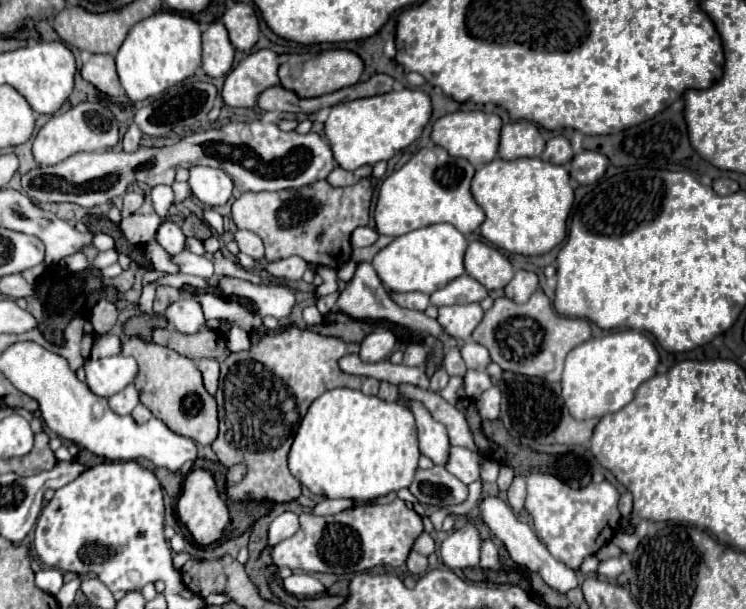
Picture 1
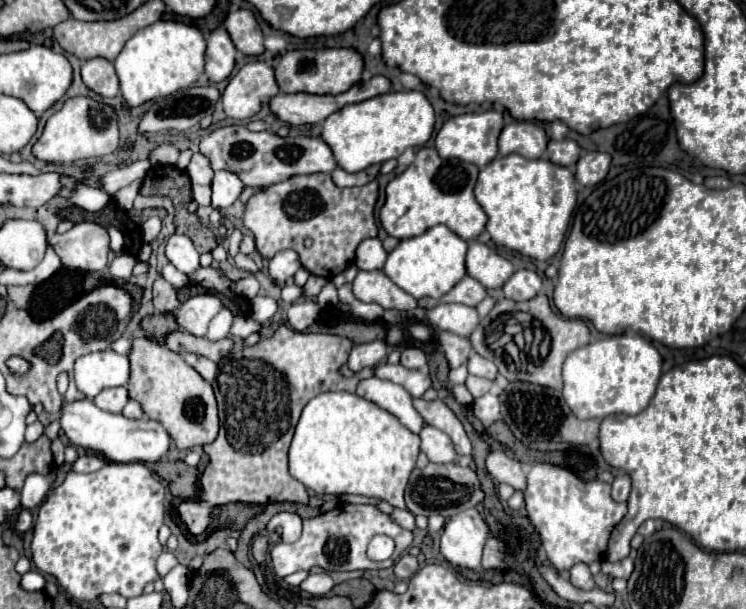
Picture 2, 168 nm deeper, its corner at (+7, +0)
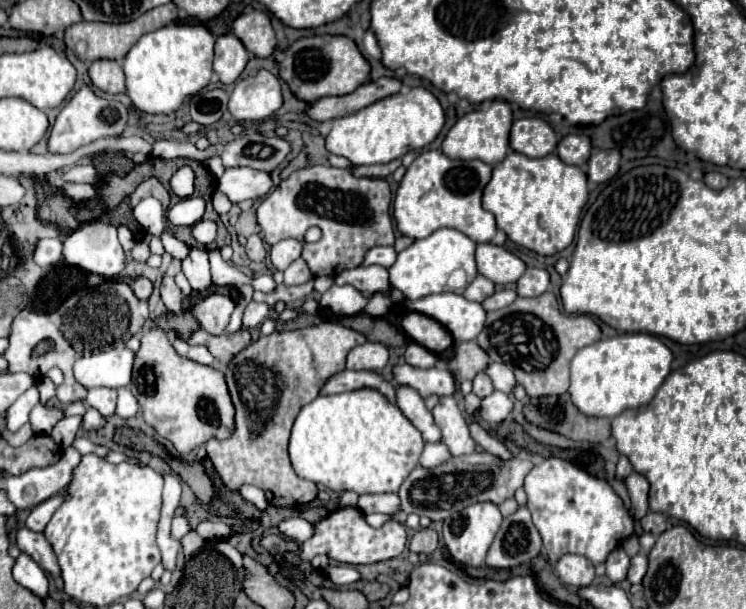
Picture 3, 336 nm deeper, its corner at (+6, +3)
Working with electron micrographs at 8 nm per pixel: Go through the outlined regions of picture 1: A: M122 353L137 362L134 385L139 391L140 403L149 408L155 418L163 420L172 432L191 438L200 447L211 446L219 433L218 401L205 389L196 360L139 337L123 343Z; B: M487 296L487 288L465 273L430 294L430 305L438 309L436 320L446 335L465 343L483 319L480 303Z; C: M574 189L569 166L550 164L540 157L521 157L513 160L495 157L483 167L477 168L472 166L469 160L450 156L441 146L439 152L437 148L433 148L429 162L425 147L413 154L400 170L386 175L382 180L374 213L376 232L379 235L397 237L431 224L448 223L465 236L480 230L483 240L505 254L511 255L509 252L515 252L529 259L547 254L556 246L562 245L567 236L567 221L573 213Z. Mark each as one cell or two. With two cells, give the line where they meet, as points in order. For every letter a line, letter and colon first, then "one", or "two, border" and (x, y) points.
A: one
B: two, border (479, 303), (442, 305), (437, 308)
C: two, border (477, 168), (470, 183), (470, 192), (485, 216), (479, 229)

